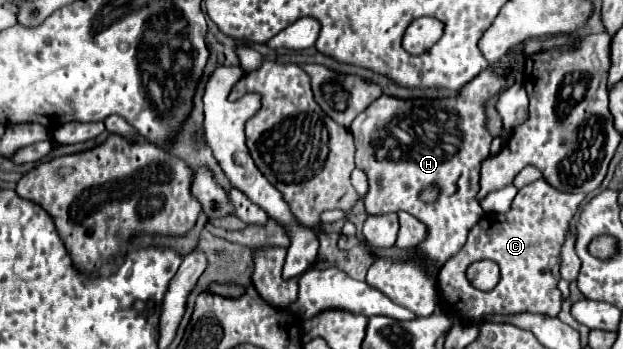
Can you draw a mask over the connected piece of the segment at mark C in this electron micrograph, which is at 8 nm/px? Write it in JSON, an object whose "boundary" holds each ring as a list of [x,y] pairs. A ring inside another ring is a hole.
{"boundary":[[[539,178],[537,182],[527,184],[525,188],[521,188],[511,204],[511,210],[505,214],[485,214],[481,218],[481,222],[477,222],[477,226],[473,226],[473,230],[469,232],[469,238],[465,242],[465,246],[453,254],[453,258],[449,258],[449,262],[445,262],[445,266],[441,266],[439,270],[439,280],[437,280],[437,292],[439,292],[439,300],[443,304],[447,304],[449,310],[455,312],[465,312],[473,318],[481,318],[483,314],[517,314],[517,312],[537,312],[537,314],[549,314],[549,316],[557,316],[557,312],[561,310],[561,292],[557,288],[557,280],[559,280],[559,264],[561,264],[561,244],[565,240],[565,234],[569,230],[569,222],[573,218],[573,214],[579,208],[579,202],[585,198],[585,194],[569,194],[569,192],[561,192],[555,190],[553,186],[549,186],[543,178]],[[489,258],[493,262],[499,264],[501,268],[501,280],[499,284],[489,290],[477,290],[469,284],[469,280],[465,278],[465,270],[471,262]]]}

